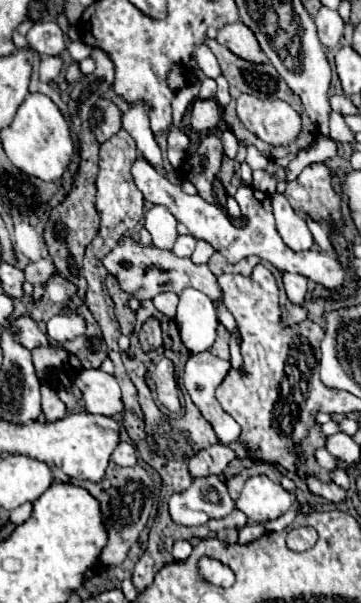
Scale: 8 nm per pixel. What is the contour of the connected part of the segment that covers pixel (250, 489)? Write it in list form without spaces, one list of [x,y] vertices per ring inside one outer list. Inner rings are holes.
[[[267,476],[249,478],[235,504],[253,522],[275,520],[291,510],[293,504],[299,504],[299,514],[311,514],[315,510],[313,504],[299,502],[295,494],[287,492],[281,484],[269,480]]]

